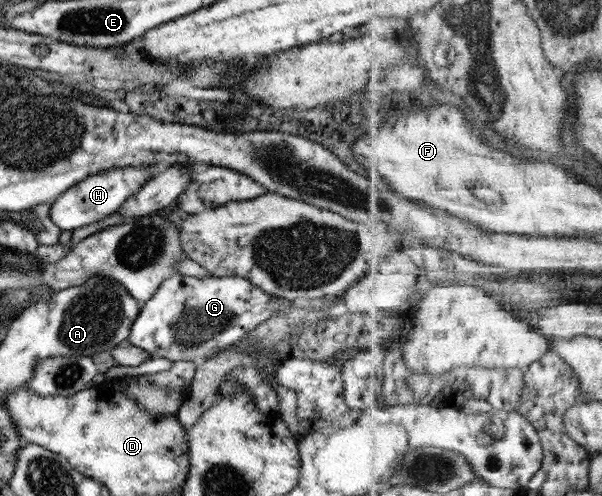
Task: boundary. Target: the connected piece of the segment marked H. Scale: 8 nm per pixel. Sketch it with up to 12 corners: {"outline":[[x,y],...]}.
{"outline":[[150,165],[106,169],[61,192],[49,207],[72,232],[119,210]]}

